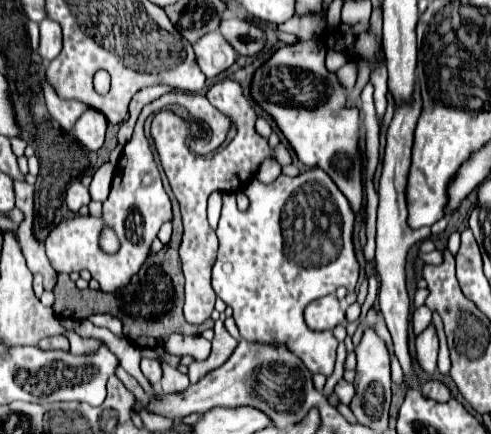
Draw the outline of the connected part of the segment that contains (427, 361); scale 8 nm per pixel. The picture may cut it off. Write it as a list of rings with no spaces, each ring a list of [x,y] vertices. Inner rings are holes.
[[[429,324],[419,336],[417,336],[417,360],[423,370],[429,374],[437,368],[437,354],[439,354],[439,336],[435,330],[435,324]]]

